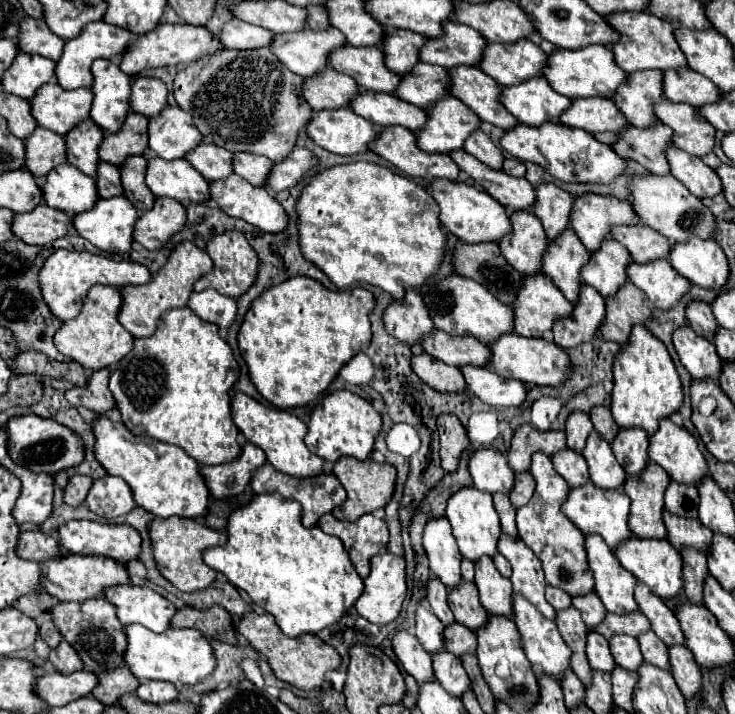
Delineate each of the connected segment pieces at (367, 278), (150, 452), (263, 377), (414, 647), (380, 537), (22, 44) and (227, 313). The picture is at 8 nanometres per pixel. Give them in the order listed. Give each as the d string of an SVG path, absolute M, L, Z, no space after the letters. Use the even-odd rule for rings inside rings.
M373 162L337 164L319 170L301 190L295 210L299 216L297 228L301 254L305 254L307 262L313 262L313 266L327 274L337 288L373 284L389 292L393 298L403 298L407 288L419 290L429 274L437 272L445 252L445 232L439 224L439 208L433 196L409 178Z
M101 416L91 426L95 436L95 458L111 476L123 478L137 506L145 508L153 516L169 518L201 518L209 506L209 492L203 476L199 474L199 464L189 458L181 448L173 444L163 444L149 436L131 434L121 422L111 422L107 416Z
M305 276L287 278L263 290L243 316L237 332L241 356L259 394L277 408L295 408L317 400L341 366L371 342L369 312L373 306L373 294L361 286L331 292Z
M399 630L393 636L393 652L399 658L399 662L403 664L403 668L419 682L431 682L435 680L433 676L433 666L431 666L431 654L423 650L421 642L417 642L417 636L407 632L407 630Z
M323 514L317 520L317 526L325 534L337 536L353 562L361 578L369 576L369 558L375 556L389 540L387 524L371 514L361 516L357 522L343 522L333 518L333 514Z
M41 18L21 20L21 32L17 38L19 50L27 54L39 54L49 60L59 60L63 52L63 40L57 38Z
M209 288L205 292L193 292L189 296L187 308L191 308L201 320L213 322L219 328L227 328L237 314L237 302Z

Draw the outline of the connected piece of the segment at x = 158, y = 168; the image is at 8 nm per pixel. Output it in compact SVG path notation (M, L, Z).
M147 156L145 184L155 196L169 196L177 202L205 202L209 198L209 182L183 158L165 162Z

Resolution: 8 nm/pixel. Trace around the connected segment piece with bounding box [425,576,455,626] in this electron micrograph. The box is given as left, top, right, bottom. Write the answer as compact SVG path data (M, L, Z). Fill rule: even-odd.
M429 576L429 580L427 580L427 596L425 598L427 598L433 614L445 626L455 622L453 612L449 612L449 604L447 604L447 588L445 588L445 584L437 576Z

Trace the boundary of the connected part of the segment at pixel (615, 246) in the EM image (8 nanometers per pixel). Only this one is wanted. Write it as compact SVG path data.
M613 238L601 242L601 250L591 252L589 262L581 268L581 280L593 286L601 296L611 296L625 282L625 268L631 256L625 246Z

